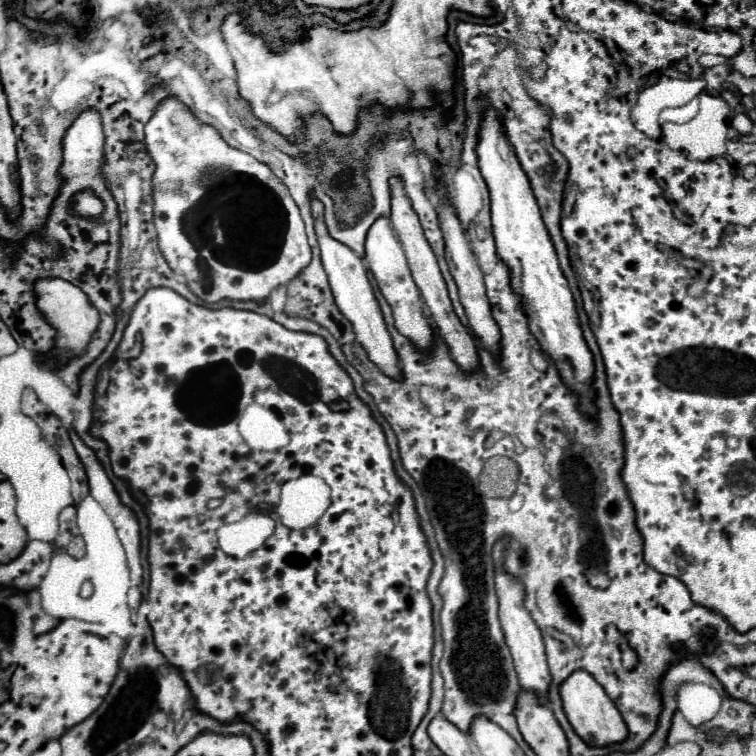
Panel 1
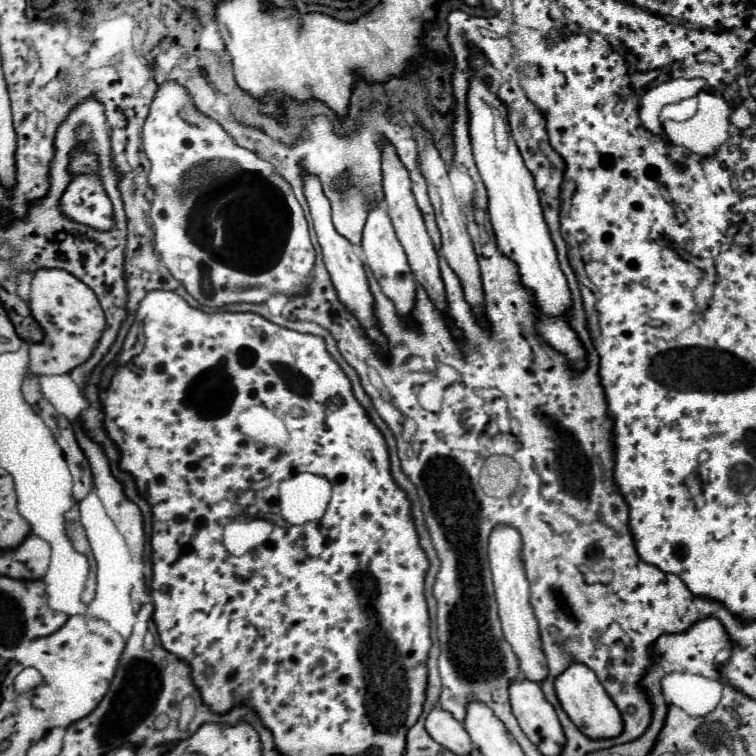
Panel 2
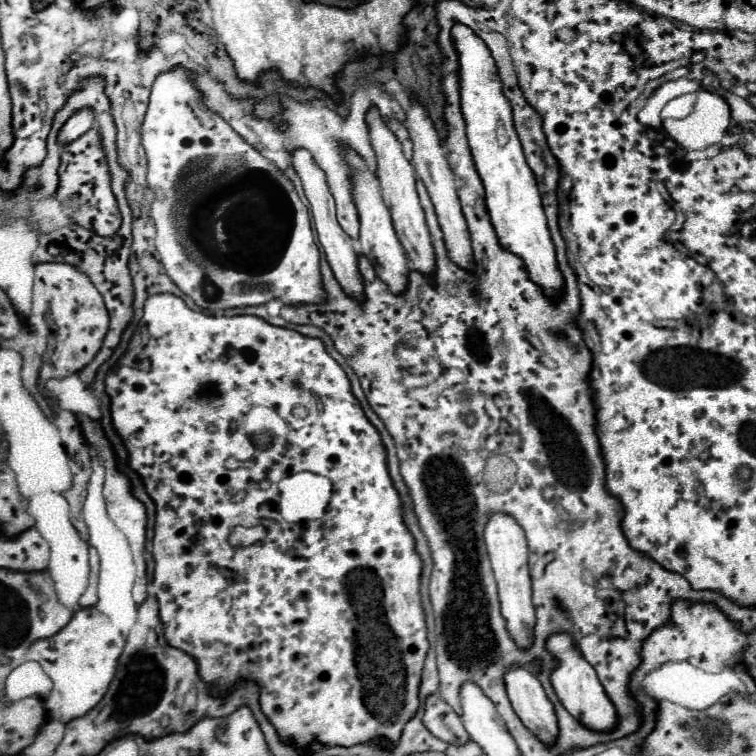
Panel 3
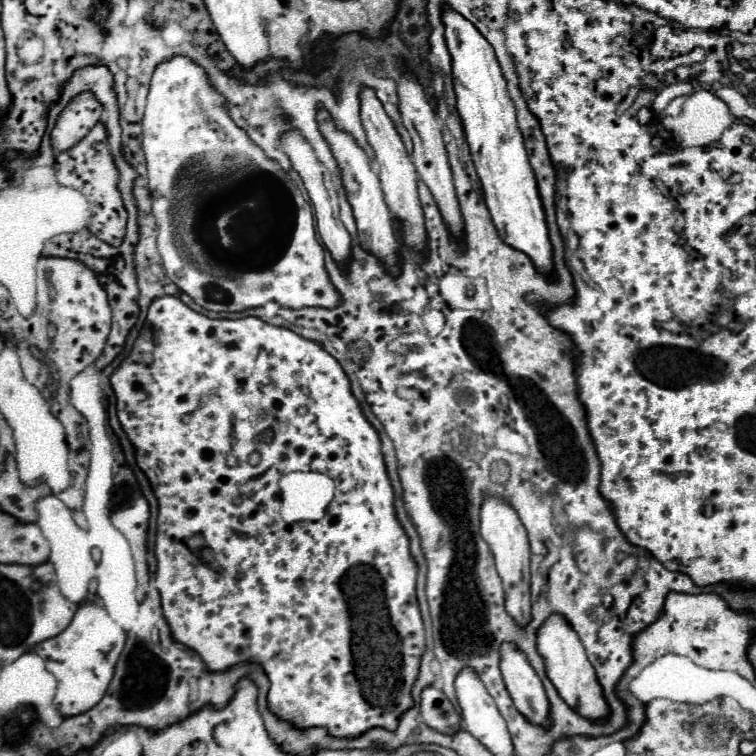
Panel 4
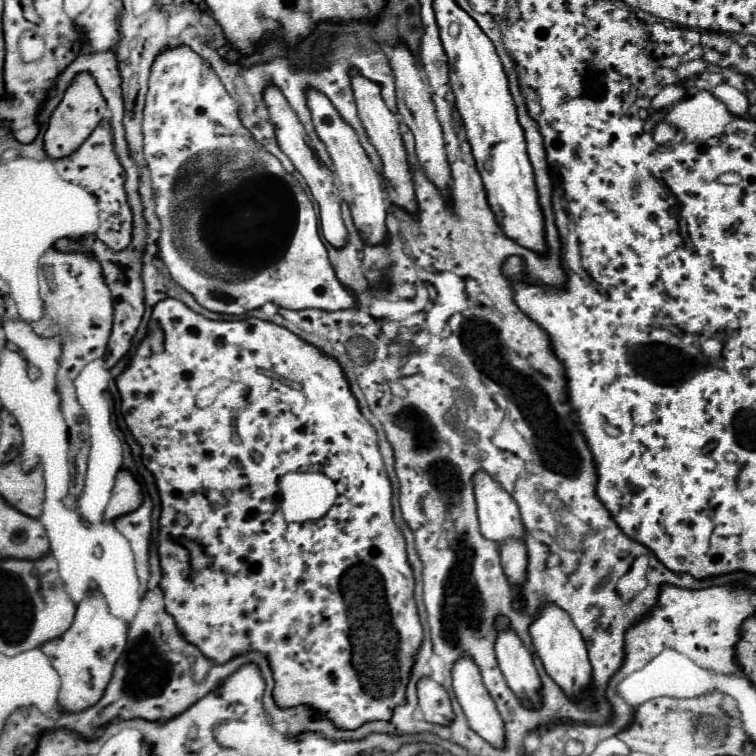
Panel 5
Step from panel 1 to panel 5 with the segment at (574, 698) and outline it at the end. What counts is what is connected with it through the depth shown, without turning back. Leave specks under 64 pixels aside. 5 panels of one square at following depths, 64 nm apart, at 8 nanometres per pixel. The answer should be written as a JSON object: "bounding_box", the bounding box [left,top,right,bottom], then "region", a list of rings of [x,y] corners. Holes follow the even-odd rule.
{"bounding_box":[528,602,592,698],"region":[[[544,602],[538,608],[538,616],[530,624],[528,630],[530,630],[532,644],[536,648],[536,654],[540,656],[548,676],[566,692],[566,696],[578,698],[582,694],[582,688],[590,684],[592,666],[590,666],[590,660],[588,660],[584,638],[578,632],[578,628],[574,626],[574,622],[570,620],[570,616],[562,608],[558,608],[556,604]]]}

